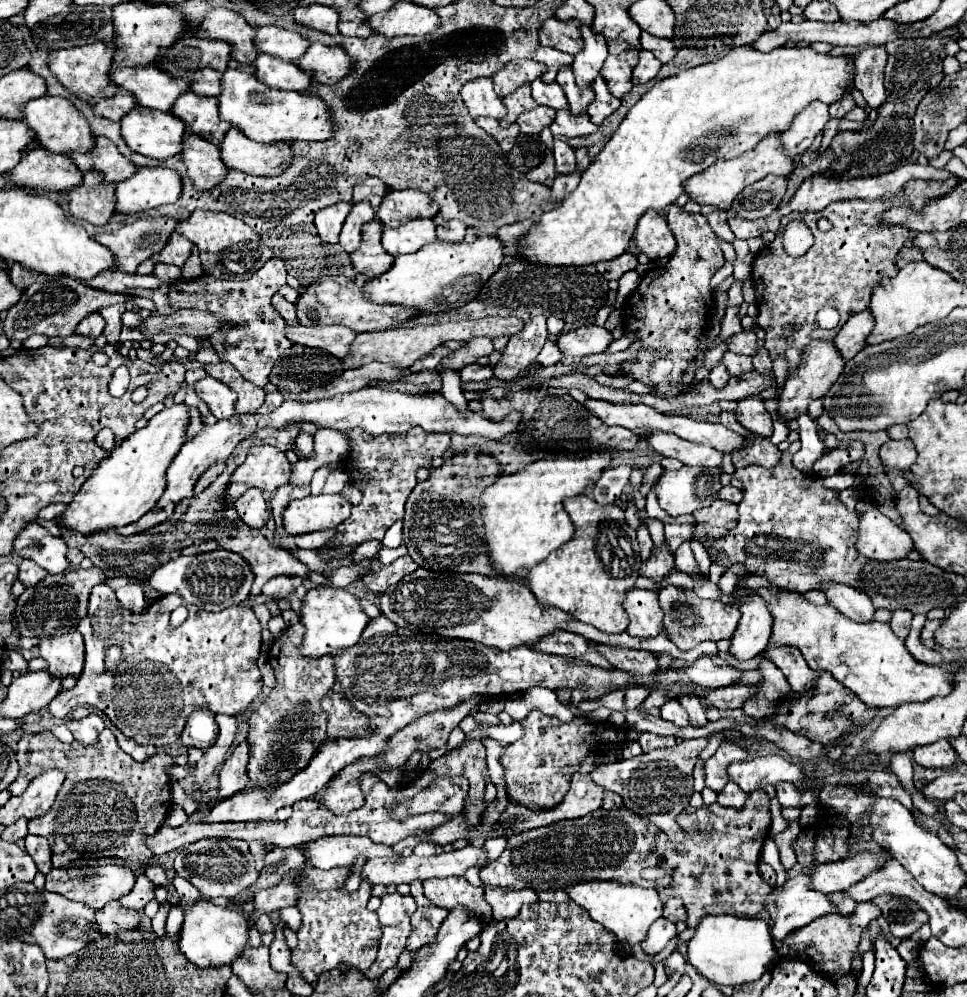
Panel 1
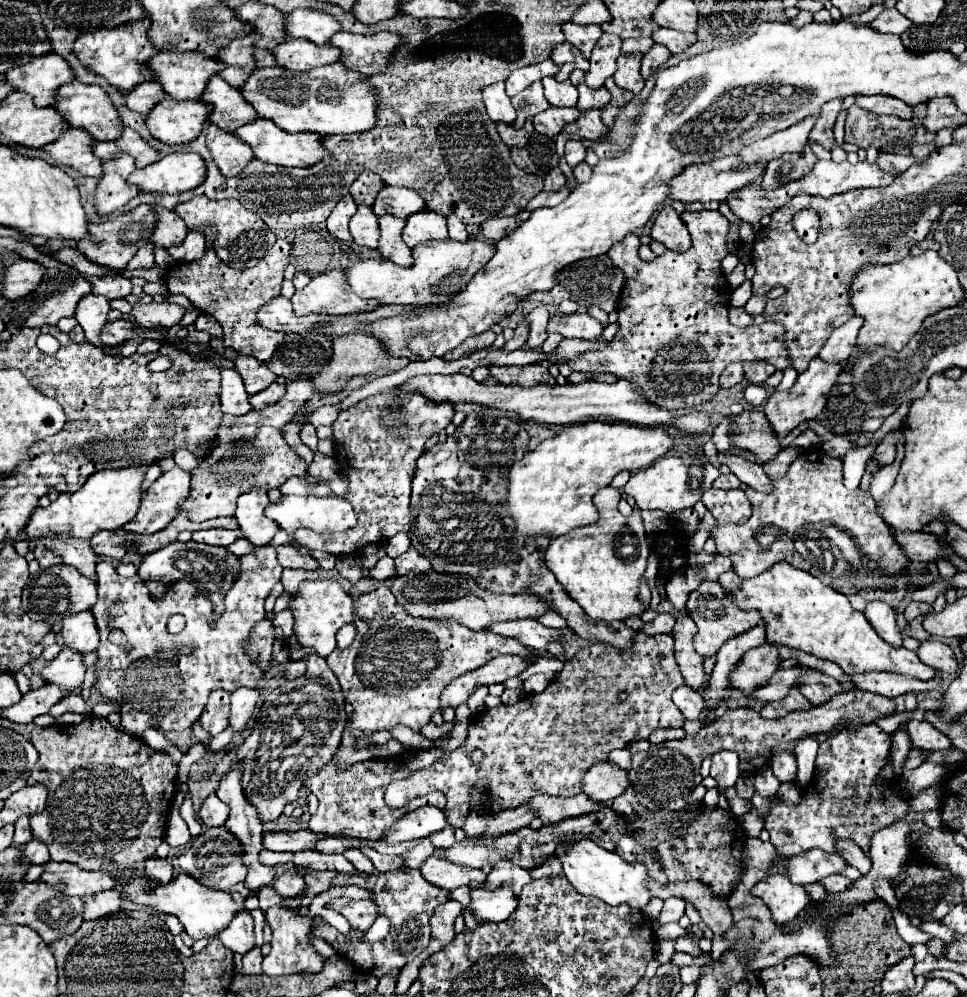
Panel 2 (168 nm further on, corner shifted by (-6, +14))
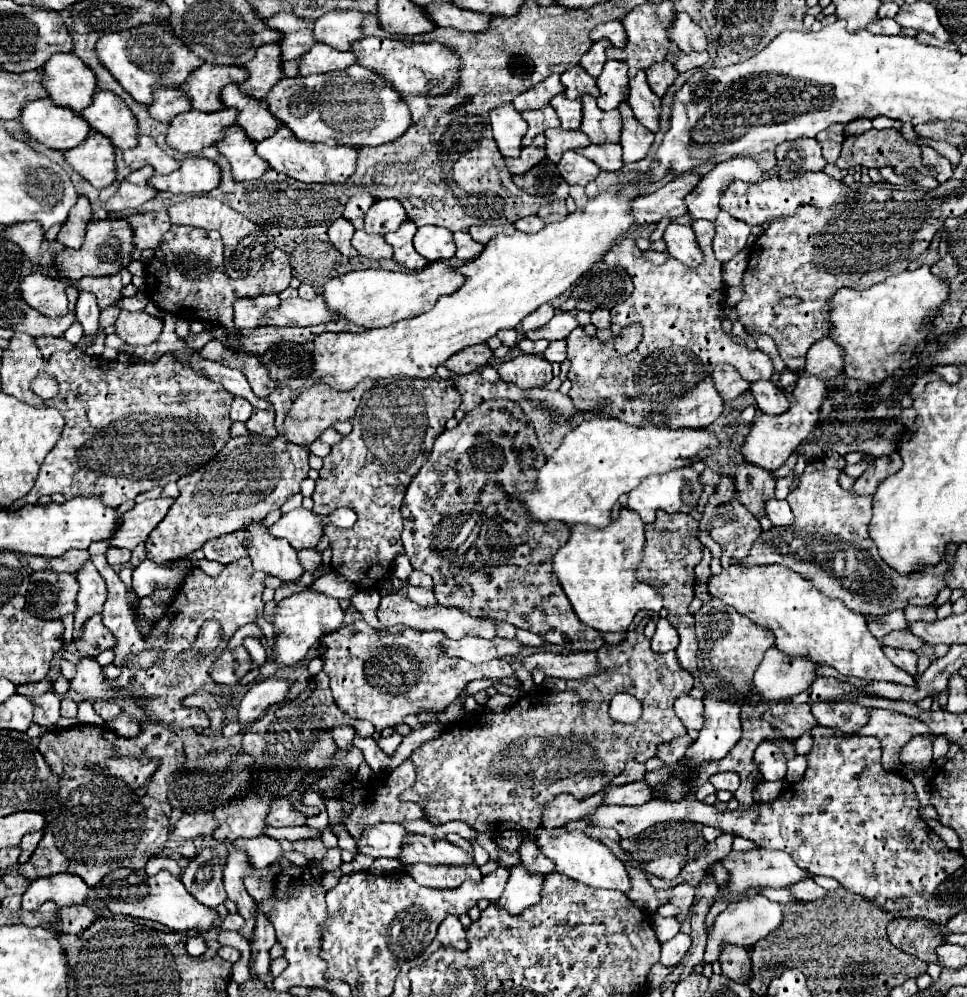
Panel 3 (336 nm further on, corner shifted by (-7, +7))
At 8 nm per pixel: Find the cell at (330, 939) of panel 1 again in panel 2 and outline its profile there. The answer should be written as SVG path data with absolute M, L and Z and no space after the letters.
M333 898L327 908L341 912L349 924L357 930L369 930L377 918L377 910L371 900L351 900L351 898Z

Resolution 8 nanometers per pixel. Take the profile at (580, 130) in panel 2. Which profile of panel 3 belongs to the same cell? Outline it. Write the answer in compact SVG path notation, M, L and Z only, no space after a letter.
M606 141L604 145L588 145L584 149L578 149L584 157L594 161L600 169L606 171L620 171L622 169L622 145L612 145Z

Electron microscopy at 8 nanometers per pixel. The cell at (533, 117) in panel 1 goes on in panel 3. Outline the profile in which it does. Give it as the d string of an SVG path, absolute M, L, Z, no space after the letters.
M556 127L556 129L546 129L544 135L546 135L546 155L548 155L548 159L554 161L554 163L560 161L560 157L562 157L564 151L580 149L580 147L590 145L588 135L582 133L580 129L568 131L568 129Z

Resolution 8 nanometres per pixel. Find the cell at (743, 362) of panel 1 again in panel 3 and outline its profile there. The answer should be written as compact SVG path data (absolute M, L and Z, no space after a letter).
M754 381L754 383L750 383L750 391L756 399L758 409L764 413L780 415L790 407L782 389L778 389L772 381Z

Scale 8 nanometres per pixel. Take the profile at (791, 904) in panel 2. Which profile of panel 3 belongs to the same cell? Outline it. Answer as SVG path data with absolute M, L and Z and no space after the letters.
M754 895L754 897L746 897L740 899L738 903L730 903L714 921L714 927L710 931L708 943L706 943L706 953L704 953L704 961L714 963L720 955L720 949L724 943L732 943L732 945L742 945L742 947L752 947L756 941L764 939L768 933L776 931L780 927L784 919L784 905L766 899L764 895Z

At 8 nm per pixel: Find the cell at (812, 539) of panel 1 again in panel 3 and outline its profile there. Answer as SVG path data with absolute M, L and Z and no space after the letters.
M810 461L800 477L798 487L786 497L794 513L794 523L762 531L760 537L754 541L748 557L732 559L732 565L752 567L752 565L780 563L796 571L804 579L812 581L824 595L842 599L850 609L862 615L884 615L894 609L904 609L908 605L920 605L920 607L930 605L938 597L938 593L946 587L944 573L948 571L948 565L942 561L934 567L920 565L920 569L910 575L900 575L892 567L888 567L878 555L878 549L866 531L866 521L870 521L872 517L872 495L856 495L852 491L842 489L838 483L838 475L840 469L826 467L824 461Z

